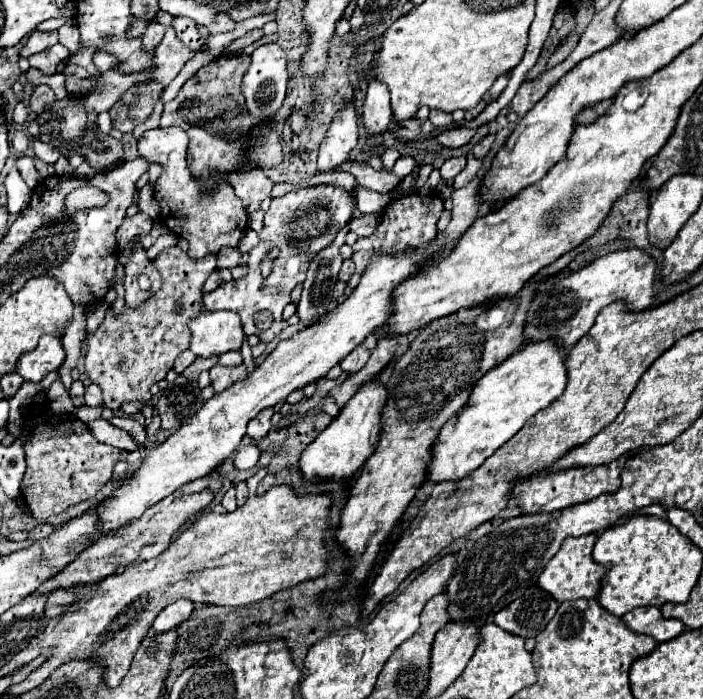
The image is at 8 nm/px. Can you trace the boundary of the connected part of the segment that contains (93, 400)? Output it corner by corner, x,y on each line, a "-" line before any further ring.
88,385
86,387
86,393
84,393
84,399
86,399
86,405
88,407
102,407
102,391
98,389
98,385

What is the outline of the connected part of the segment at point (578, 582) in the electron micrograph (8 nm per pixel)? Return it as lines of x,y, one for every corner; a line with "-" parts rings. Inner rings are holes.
582,535
582,537
568,537
562,547
560,553
556,553
548,565
544,567
538,585
542,589
546,589
558,603
570,601
570,599
580,599
580,597
598,597
600,593
600,581
608,571
607,567
596,563
592,559
592,547
596,543
596,535

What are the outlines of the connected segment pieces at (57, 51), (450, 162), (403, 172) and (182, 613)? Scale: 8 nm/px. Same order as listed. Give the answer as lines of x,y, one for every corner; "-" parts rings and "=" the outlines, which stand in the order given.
58,43
58,45
54,45
54,47
48,47
48,49
42,51
42,53
36,53
36,55
32,55
32,57
28,57
28,61
30,61
32,67
40,69
44,75
54,75
58,61
60,61
62,57
68,57
68,55
70,55
70,51
68,51
64,45
=
466,157
446,159
444,165
440,167
440,175
442,175
442,179
454,179
464,167
466,167
=
402,155
390,171
392,171
394,175
396,175
396,173
400,173
400,177
406,177
406,175
410,175
410,173
412,173
412,169
414,169
414,167
416,167
414,157
412,157
412,155
=
178,599
176,603
172,603
166,609
162,609
162,613
156,617
152,629
156,633
166,633
166,631
178,627
180,623
184,623
190,617
192,611
194,611
194,603
192,601

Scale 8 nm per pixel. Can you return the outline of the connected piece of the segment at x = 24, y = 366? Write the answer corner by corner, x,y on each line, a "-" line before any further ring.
42,335
40,343
34,351
20,357
16,373
22,375
26,381
42,381
48,373
62,367
66,359
64,347
62,347
62,335

